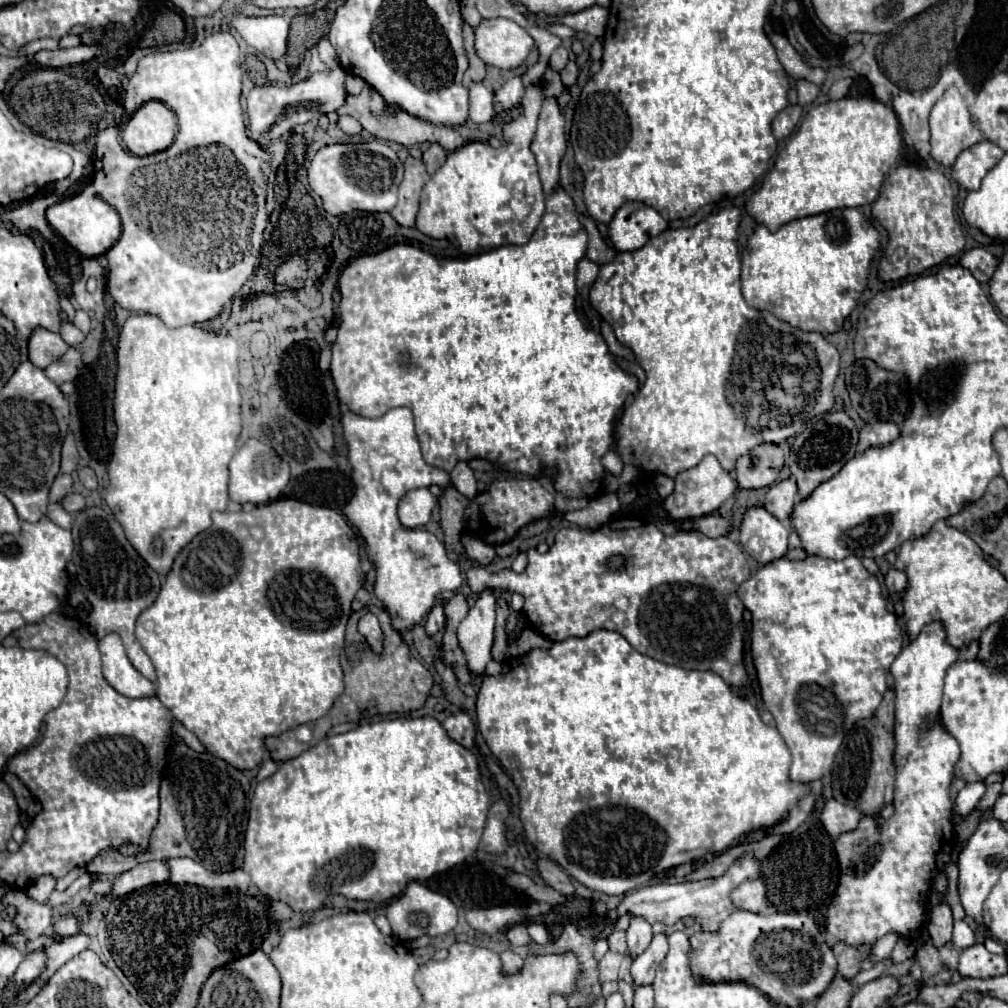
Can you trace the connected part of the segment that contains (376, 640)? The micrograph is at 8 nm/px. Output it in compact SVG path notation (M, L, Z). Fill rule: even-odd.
M370 612L366 613L358 622L358 631L372 648L372 652L380 654L380 650L384 648L385 638L378 618Z

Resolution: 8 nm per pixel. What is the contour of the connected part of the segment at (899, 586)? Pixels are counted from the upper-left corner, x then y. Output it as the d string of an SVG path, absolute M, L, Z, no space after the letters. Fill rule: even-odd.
M890 568L888 574L884 576L884 584L888 588L890 594L896 594L896 592L902 592L906 588L906 574L904 572L898 572L896 568Z

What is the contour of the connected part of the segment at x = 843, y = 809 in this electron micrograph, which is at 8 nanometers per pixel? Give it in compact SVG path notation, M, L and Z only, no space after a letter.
M834 798L828 800L824 804L824 810L820 814L820 820L826 828L826 832L836 838L840 836L842 832L850 832L858 826L858 820L860 820L860 812L856 808L850 808L850 806L844 806L842 802L836 802Z

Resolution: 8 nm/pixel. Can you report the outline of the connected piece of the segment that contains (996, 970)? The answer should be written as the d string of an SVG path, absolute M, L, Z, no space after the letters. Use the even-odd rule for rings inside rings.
M974 944L960 952L958 972L970 978L992 978L1006 974L1006 956L990 954L984 944Z

